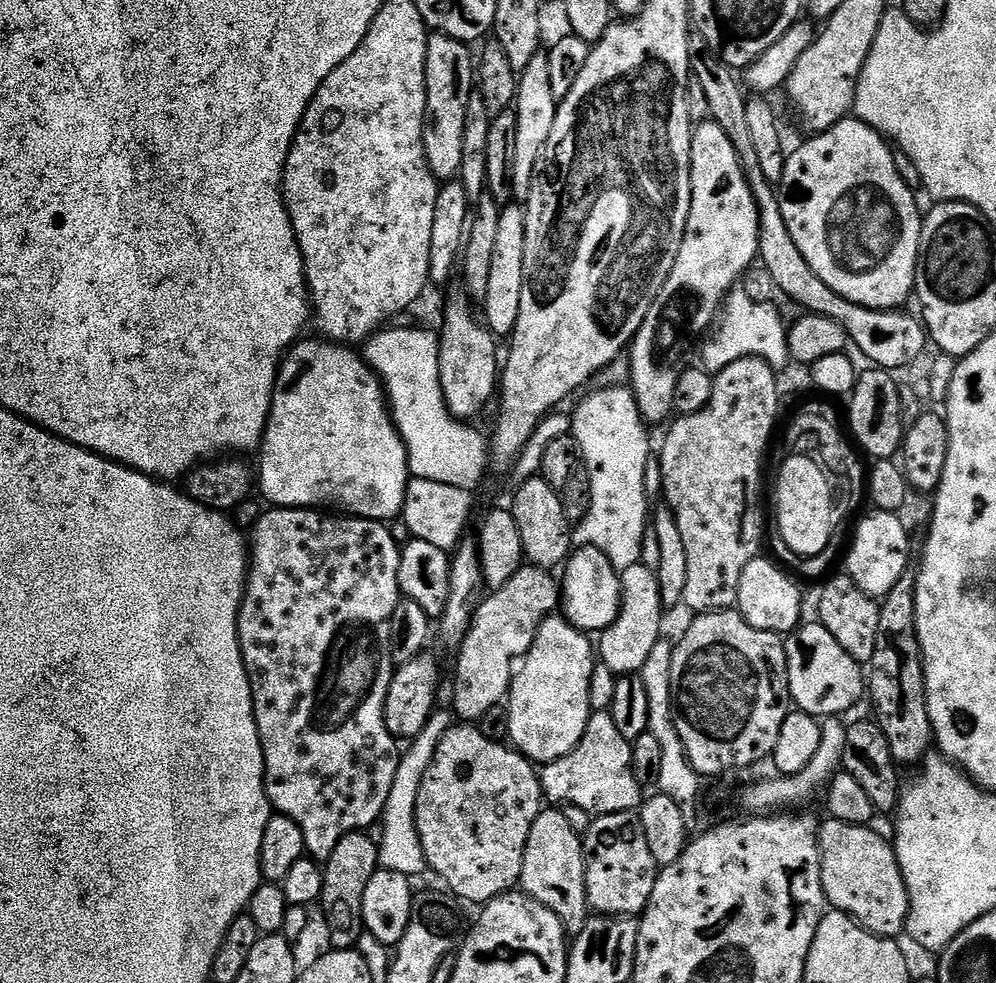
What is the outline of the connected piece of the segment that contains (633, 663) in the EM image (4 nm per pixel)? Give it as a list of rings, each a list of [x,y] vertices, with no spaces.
[[[639,562],[620,572],[620,613],[598,640],[598,656],[602,663],[617,674],[636,674],[646,666],[650,650],[662,638],[660,623],[664,620],[666,603],[660,593],[659,578],[648,564]]]

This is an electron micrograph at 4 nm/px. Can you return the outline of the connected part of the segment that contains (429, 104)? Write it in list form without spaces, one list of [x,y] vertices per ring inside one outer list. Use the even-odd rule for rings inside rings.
[[[439,34],[429,35],[428,45],[426,46],[426,114],[424,115],[424,160],[428,164],[428,169],[431,170],[433,177],[437,181],[447,182],[455,181],[460,174],[462,166],[462,138],[466,130],[466,114],[470,106],[470,98],[474,91],[474,56],[468,53],[469,45],[462,40],[455,40],[449,36],[441,36]]]

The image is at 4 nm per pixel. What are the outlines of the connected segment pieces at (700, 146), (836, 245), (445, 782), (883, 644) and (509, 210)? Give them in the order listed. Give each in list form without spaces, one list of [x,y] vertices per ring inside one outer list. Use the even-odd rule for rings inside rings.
[[[710,118],[692,130],[690,190],[690,218],[674,270],[670,270],[630,345],[630,387],[649,425],[669,419],[676,383],[689,363],[688,355],[695,348],[697,351],[702,337],[717,323],[728,293],[743,281],[740,279],[752,263],[757,263],[760,254],[756,199],[744,177],[734,142]]]
[[[849,118],[839,120],[829,132],[822,132],[808,138],[801,148],[796,148],[793,152],[791,149],[787,153],[785,170],[778,185],[778,195],[782,206],[782,218],[786,218],[790,238],[794,238],[798,250],[802,250],[802,258],[806,258],[810,270],[814,270],[814,274],[818,274],[818,278],[822,278],[822,282],[826,282],[826,286],[830,286],[830,290],[842,294],[842,298],[846,298],[858,306],[877,308],[883,312],[903,309],[904,303],[908,299],[910,301],[913,299],[916,290],[916,268],[920,265],[920,243],[922,242],[924,216],[922,208],[920,212],[919,206],[916,205],[917,193],[910,186],[906,186],[906,182],[902,182],[902,174],[898,174],[893,149],[881,133],[875,132],[870,125],[864,124],[858,119]]]
[[[468,722],[457,723],[438,742],[433,761],[418,786],[416,824],[427,867],[448,883],[454,895],[483,906],[519,885],[530,826],[534,826],[534,818],[542,810],[542,793],[533,761],[515,747],[499,744],[476,728],[479,727]]]
[[[905,574],[900,581],[888,591],[880,604],[878,618],[878,642],[874,646],[874,658],[866,672],[866,696],[872,699],[872,708],[876,711],[875,723],[879,724],[882,734],[886,734],[886,742],[890,742],[890,754],[897,765],[919,765],[929,755],[933,747],[934,737],[932,723],[928,713],[928,699],[924,685],[924,660],[920,656],[920,643],[916,633],[916,577]]]
[[[516,204],[505,205],[500,212],[497,241],[494,244],[490,265],[489,285],[482,308],[486,314],[485,325],[498,338],[509,337],[517,326],[521,312],[522,282],[525,278],[525,218],[523,209]]]

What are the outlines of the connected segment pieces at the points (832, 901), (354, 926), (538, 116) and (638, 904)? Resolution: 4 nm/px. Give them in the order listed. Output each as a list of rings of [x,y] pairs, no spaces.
[[[825,819],[819,825],[820,833],[820,865],[822,866],[822,886],[825,901],[835,911],[845,912],[857,924],[864,925],[876,936],[896,938],[905,931],[908,922],[908,891],[902,878],[902,870],[898,866],[895,847],[888,844],[875,832],[875,827],[862,824],[847,824],[841,820]]]
[[[361,830],[351,832],[334,846],[334,854],[323,865],[324,885],[319,902],[323,905],[326,922],[330,926],[330,938],[333,949],[342,948],[355,949],[359,938],[365,932],[363,920],[363,894],[366,886],[370,883],[370,878],[374,876],[380,868],[379,847],[377,841],[368,837],[367,831]]]
[[[538,54],[519,73],[516,85],[516,99],[514,111],[518,122],[518,138],[514,142],[514,154],[512,155],[512,166],[510,169],[510,192],[517,201],[527,201],[532,185],[532,175],[543,152],[546,142],[550,138],[550,130],[554,130],[554,118],[558,107],[557,89],[550,86],[550,66],[548,57]]]
[[[630,811],[597,816],[583,833],[582,843],[589,909],[601,917],[639,917],[650,902],[650,894],[654,894],[658,875],[658,866],[654,854],[650,854],[650,846],[646,846],[639,815]]]

